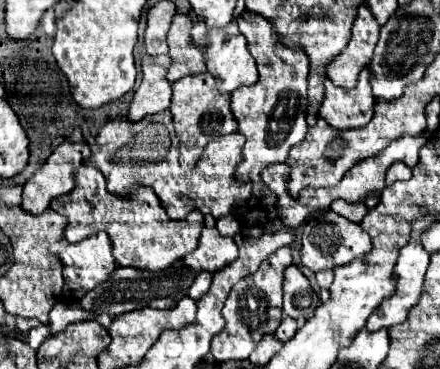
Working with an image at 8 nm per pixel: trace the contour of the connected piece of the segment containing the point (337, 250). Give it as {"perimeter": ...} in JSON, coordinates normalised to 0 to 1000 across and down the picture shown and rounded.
{"perimeter":[[[739,569],[730,580],[707,580],[707,591],[689,612],[684,656],[689,656],[684,710],[711,737],[793,715],[807,699],[825,699],[843,678],[843,645],[825,629],[825,618],[807,602],[793,602],[789,591],[775,591],[770,580],[757,580],[752,569]]]}

